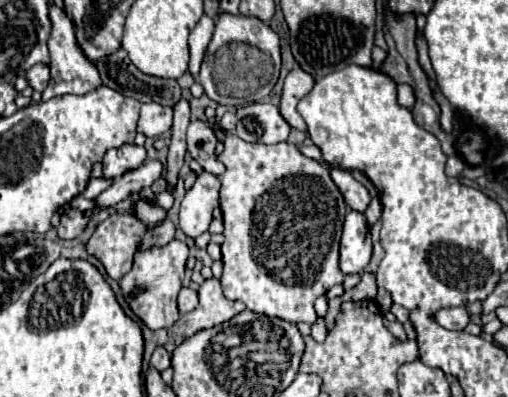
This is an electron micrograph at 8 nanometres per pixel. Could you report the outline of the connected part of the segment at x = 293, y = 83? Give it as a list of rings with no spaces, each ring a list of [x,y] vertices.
[[[295,68],[287,74],[285,82],[283,82],[283,94],[281,94],[281,104],[279,104],[279,112],[281,116],[287,120],[289,126],[297,128],[297,130],[305,130],[307,126],[303,124],[301,114],[297,112],[297,102],[311,92],[315,80],[311,74],[303,72],[301,68]]]

